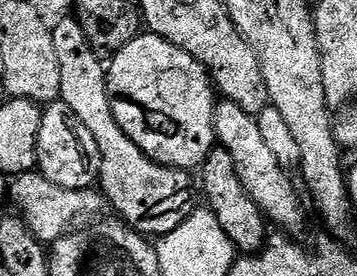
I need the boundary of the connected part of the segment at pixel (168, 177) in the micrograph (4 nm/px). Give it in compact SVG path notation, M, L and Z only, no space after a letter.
M68 18L59 20L57 24L54 22L51 27L55 41L55 57L59 57L60 102L71 105L71 113L75 113L75 117L79 117L79 121L83 121L83 125L87 125L91 137L95 137L95 145L99 145L99 153L101 154L99 187L108 206L114 207L117 211L122 210L120 218L137 231L147 230L152 223L158 227L158 232L161 233L177 229L195 208L195 202L193 202L194 176L192 179L189 176L192 174L188 170L179 167L164 167L151 157L147 157L143 153L143 149L139 149L139 145L135 145L135 141L131 141L131 137L127 137L127 133L123 133L123 129L119 129L119 121L115 121L109 104L109 94L105 84L106 64L103 62L102 56L97 55L91 49L91 45L87 41L83 29L77 24L76 18Z

